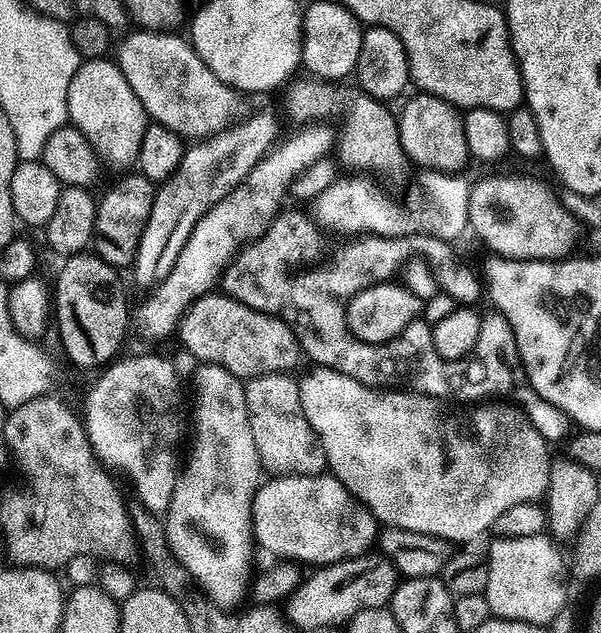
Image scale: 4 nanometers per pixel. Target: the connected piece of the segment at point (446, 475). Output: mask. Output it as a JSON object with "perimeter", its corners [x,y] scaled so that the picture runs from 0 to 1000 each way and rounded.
{"perimeter":[[[524,577],[516,583],[519,586],[496,594],[501,646],[507,652],[507,665],[514,665],[521,684],[531,692],[531,701],[544,724],[544,744],[556,750],[561,760],[567,760],[567,766],[574,766],[574,773],[581,773],[581,779],[599,795],[611,799],[632,828],[681,836],[687,842],[714,842],[720,848],[745,852],[754,861],[777,861],[782,859],[777,858],[782,852],[790,852],[795,845],[809,847],[815,840],[820,823],[827,823],[827,817],[834,817],[840,804],[854,804],[854,798],[869,795],[897,795],[908,784],[910,755],[920,719],[918,714],[910,714],[915,712],[913,703],[903,695],[900,684],[887,678],[887,671],[862,641],[849,635],[837,637],[844,633],[804,633],[785,641],[782,648],[764,646],[764,651],[755,656],[754,651],[744,649],[745,638],[734,630],[694,624],[687,618],[669,615],[609,611],[604,605],[587,602],[587,596],[574,596],[574,589],[561,589],[546,580]]]}

